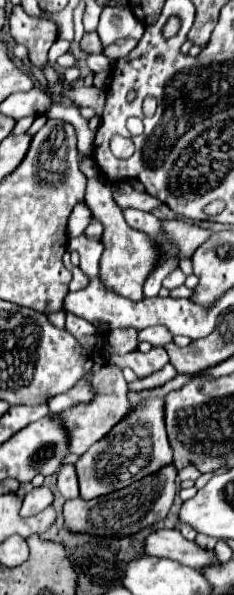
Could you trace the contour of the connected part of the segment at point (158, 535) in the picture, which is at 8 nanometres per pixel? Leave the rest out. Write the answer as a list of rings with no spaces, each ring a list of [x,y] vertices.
[[[178,528],[152,530],[146,538],[144,554],[158,556],[158,558],[172,558],[196,570],[200,570],[206,564],[212,564],[212,558],[214,558],[212,550],[202,550],[194,542],[186,540]]]

